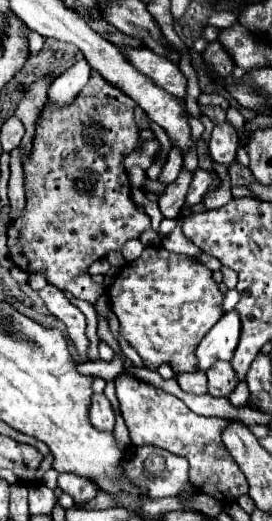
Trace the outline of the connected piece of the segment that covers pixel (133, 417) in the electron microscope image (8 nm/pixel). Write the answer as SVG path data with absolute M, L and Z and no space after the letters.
M121 373L115 379L119 409L129 429L131 443L135 447L153 445L167 449L175 455L183 455L189 461L189 479L199 493L211 495L221 503L233 503L237 497L247 493L247 479L241 473L239 465L233 461L231 453L221 443L221 431L225 429L225 421L221 417L201 417L193 413L179 397L131 377L129 373Z

